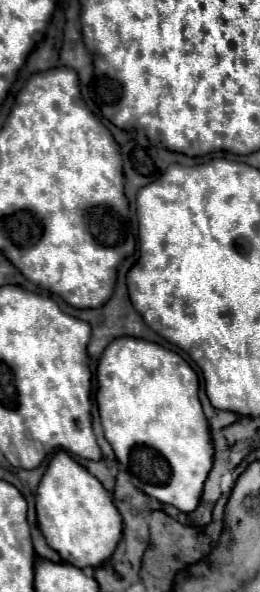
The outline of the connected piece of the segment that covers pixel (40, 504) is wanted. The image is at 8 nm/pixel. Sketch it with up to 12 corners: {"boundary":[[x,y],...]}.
{"boundary":[[64,450],[36,492],[38,526],[76,568],[122,536],[110,492]]}

